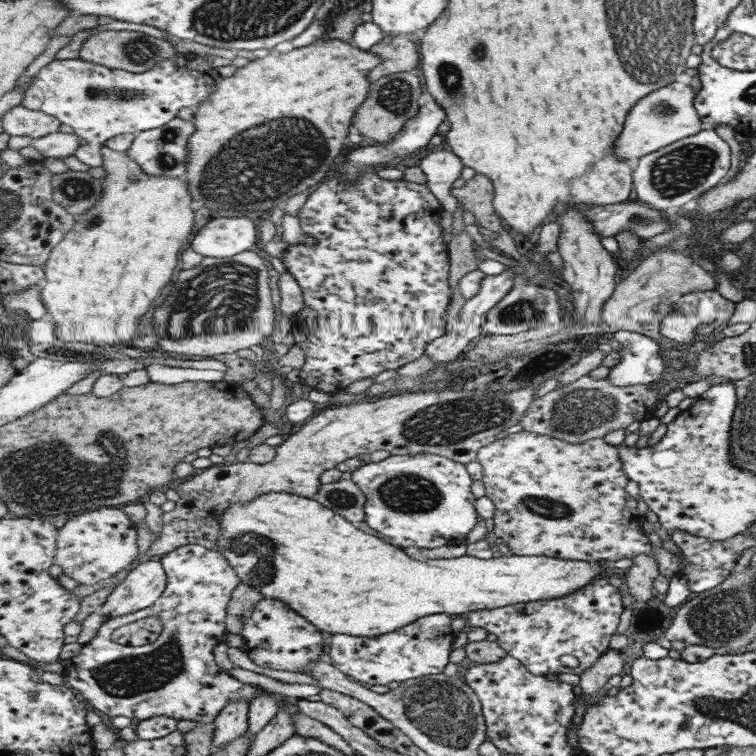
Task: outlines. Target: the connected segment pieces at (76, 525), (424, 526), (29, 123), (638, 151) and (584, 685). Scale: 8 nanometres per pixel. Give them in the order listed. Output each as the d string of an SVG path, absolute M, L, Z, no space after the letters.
M102 508L72 516L59 528L56 565L79 584L97 585L117 576L139 556L135 522L117 508Z
M436 454L390 456L362 466L351 475L366 494L366 524L378 532L383 540L399 548L441 548L445 544L465 544L470 529L480 520L475 510L477 498L471 492L473 477L466 464L456 460Z
M18 105L7 111L1 118L3 131L10 136L26 136L32 140L59 132L61 121L45 112L35 112Z
M673 81L641 99L631 108L633 112L629 112L625 118L623 136L617 140L615 148L616 156L623 160L639 159L676 140L697 134L703 128L703 124L693 106L695 96L689 85Z
M606 649L601 658L580 676L578 690L586 695L598 695L608 678L623 670L623 660L615 649Z

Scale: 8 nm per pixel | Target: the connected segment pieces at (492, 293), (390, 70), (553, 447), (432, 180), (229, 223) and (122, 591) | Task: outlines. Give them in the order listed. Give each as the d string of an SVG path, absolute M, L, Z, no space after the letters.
M507 267L498 275L485 276L481 281L479 292L467 300L467 304L465 304L465 307L461 310L457 323L451 324L449 330L447 330L447 335L433 340L433 343L427 346L426 354L435 361L436 365L461 360L463 353L468 350L476 340L481 338L481 325L487 323L487 313L493 310L513 287L513 271Z
M408 35L383 37L367 51L378 54L382 58L382 63L369 73L369 78L373 83L384 76L412 72L421 66L420 50L414 38Z
M522 431L517 434L509 434L497 443L489 444L480 449L478 461L483 465L486 495L496 504L494 516L494 534L512 551L513 555L521 556L550 556L558 559L584 560L590 563L598 563L600 560L613 562L621 558L630 558L645 553L652 556L649 540L641 534L641 523L646 522L645 516L637 512L635 499L629 498L623 490L627 475L622 468L618 449L605 444L602 439L593 439L583 444L571 444L565 440L557 440L553 436L545 436L540 433Z
M439 150L428 153L419 161L419 167L425 174L425 185L441 202L445 211L455 212L456 198L451 196L453 184L462 178L464 162L453 151Z
M211 218L193 239L191 248L203 257L229 258L253 250L257 228L249 218Z
M149 558L130 571L127 579L116 586L98 611L109 620L149 608L167 587L164 564L159 558Z

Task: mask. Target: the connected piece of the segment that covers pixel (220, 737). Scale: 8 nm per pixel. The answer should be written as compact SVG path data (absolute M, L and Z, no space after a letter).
M237 699L225 707L221 714L217 715L214 720L216 733L211 749L212 754L227 747L229 743L236 741L236 738L249 730L249 711L250 702L245 699Z

